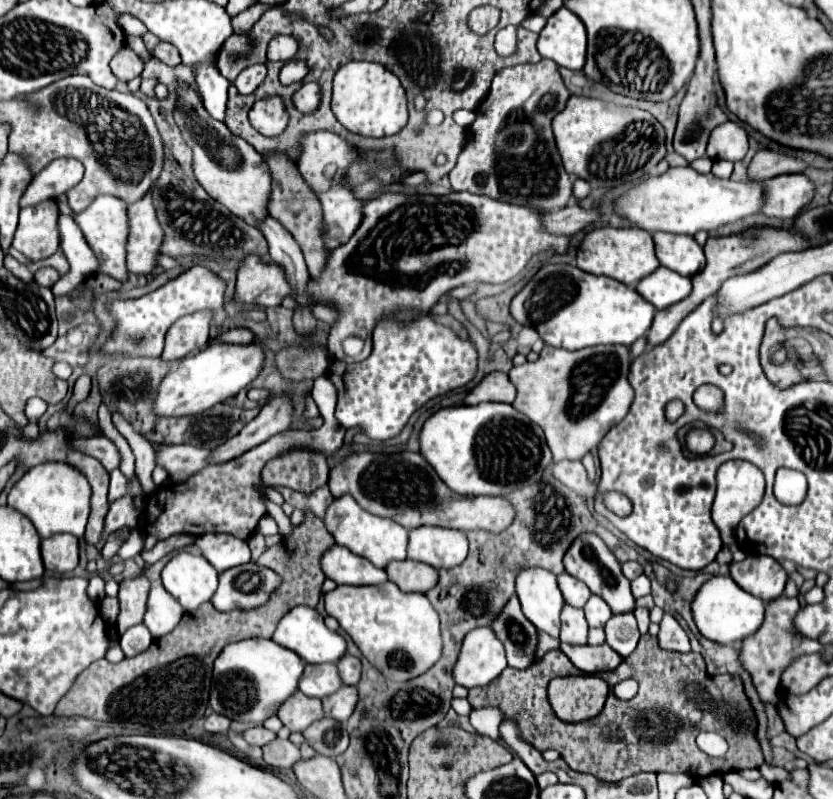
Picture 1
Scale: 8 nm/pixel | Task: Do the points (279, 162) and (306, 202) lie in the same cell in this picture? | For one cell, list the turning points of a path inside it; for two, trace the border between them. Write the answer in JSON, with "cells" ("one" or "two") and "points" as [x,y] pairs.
{"cells":"one","points":[[304,193]]}

